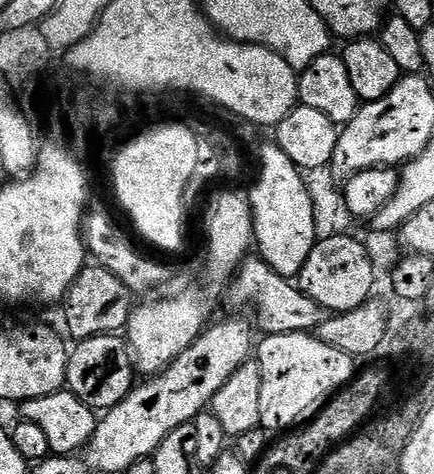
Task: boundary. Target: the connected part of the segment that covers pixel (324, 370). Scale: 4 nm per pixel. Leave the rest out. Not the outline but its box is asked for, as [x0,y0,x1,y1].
[255,332,355,431]

